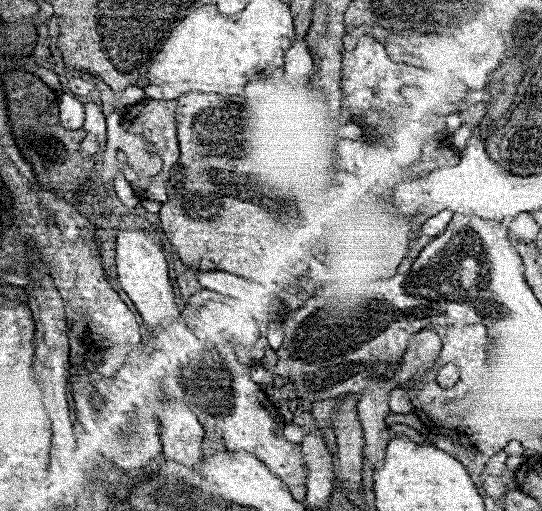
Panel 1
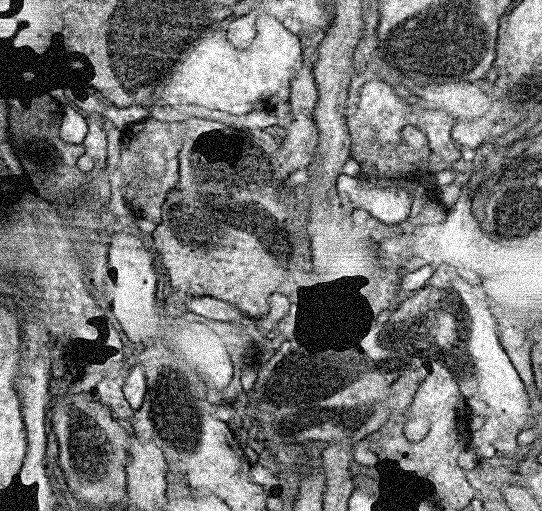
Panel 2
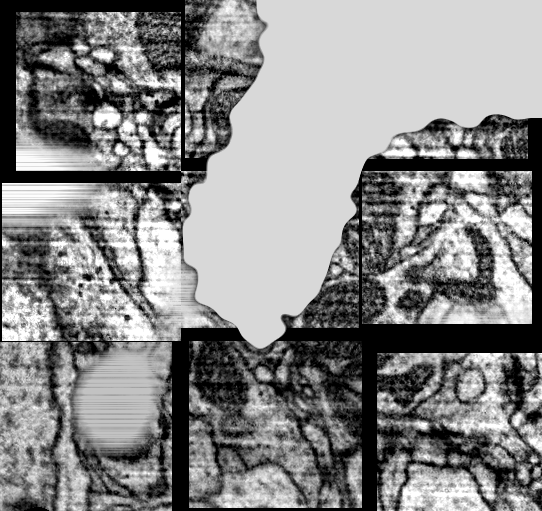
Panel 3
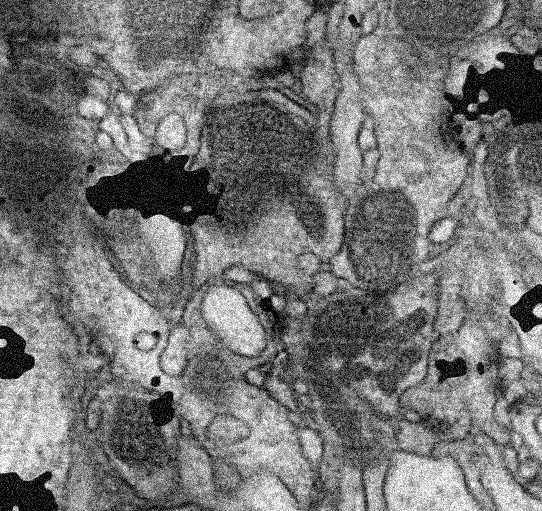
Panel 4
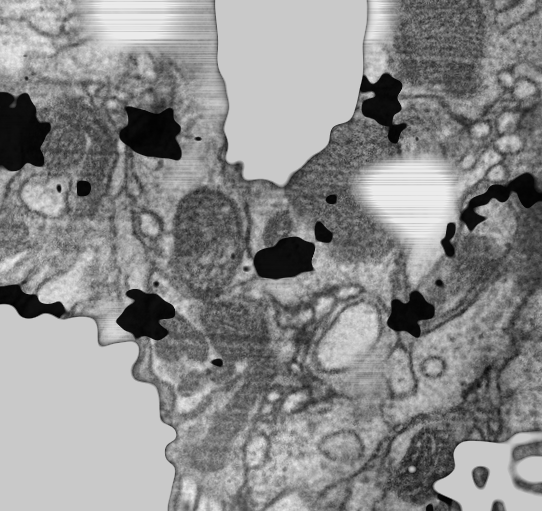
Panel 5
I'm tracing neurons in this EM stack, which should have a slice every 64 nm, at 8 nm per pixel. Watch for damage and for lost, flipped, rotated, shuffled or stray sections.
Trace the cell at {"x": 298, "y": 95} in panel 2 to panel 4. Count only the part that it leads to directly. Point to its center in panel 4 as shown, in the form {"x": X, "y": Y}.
{"x": 317, "y": 24}

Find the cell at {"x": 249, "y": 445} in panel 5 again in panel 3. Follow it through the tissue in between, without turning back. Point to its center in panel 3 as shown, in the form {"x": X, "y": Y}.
{"x": 318, "y": 438}

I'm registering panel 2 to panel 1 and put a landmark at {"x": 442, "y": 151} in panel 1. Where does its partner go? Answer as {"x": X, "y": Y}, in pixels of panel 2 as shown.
{"x": 430, "y": 207}

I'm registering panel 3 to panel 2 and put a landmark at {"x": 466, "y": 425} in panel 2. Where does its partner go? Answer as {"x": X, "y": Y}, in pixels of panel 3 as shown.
{"x": 519, "y": 385}

